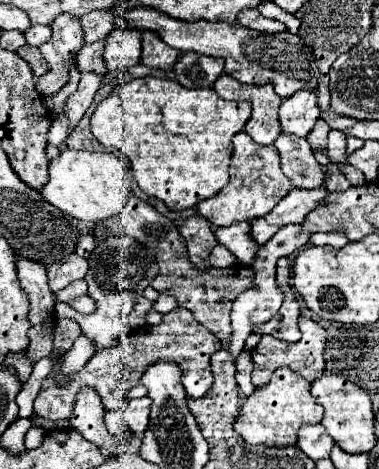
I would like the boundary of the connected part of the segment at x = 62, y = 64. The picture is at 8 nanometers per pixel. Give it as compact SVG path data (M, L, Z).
M62 14L50 24L50 28L52 28L52 38L44 46L40 46L40 52L42 52L44 60L48 62L48 72L36 80L36 90L42 96L52 96L52 94L56 94L58 90L62 90L68 84L70 66L74 66L76 55L84 44L84 35L82 28L80 28L80 22L74 16Z

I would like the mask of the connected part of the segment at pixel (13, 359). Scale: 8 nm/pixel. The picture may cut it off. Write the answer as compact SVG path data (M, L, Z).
M10 352L6 354L4 358L4 364L6 368L12 368L20 380L20 384L26 384L30 374L32 374L32 368L34 368L34 360L28 356L28 352Z

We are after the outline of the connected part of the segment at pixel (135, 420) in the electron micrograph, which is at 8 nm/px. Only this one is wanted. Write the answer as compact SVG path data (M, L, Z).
M144 396L144 398L136 398L136 400L130 400L128 408L124 410L124 420L126 424L130 426L130 430L134 434L142 434L148 426L148 414L150 414L150 398Z

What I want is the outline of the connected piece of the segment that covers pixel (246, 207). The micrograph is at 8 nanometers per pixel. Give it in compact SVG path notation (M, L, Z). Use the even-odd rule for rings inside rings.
M238 132L232 138L234 152L230 160L230 182L220 194L198 204L198 212L214 226L230 226L238 220L254 220L264 216L276 202L292 190L290 180L280 170L280 156L274 146L258 146L248 134Z

